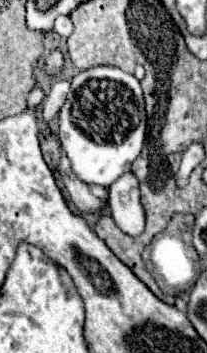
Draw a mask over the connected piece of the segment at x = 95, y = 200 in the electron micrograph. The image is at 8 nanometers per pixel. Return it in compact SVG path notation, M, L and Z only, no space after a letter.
M62 155L58 171L62 175L62 183L70 195L70 201L74 203L74 207L78 211L100 211L106 201L108 201L108 189L98 187L98 185L88 185L84 181L80 181L72 169L70 169L70 161L66 155Z

